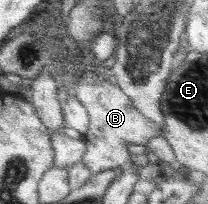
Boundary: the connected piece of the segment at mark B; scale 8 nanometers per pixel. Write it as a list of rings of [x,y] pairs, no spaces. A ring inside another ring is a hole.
[[[86,69],[85,79],[81,79],[77,83],[73,97],[83,104],[89,117],[89,128],[82,135],[86,152],[81,161],[93,174],[127,166],[130,163],[131,156],[131,153],[127,150],[127,144],[134,143],[148,146],[149,141],[155,141],[160,136],[160,131],[155,127],[155,123],[139,113],[127,94],[98,72]]]

